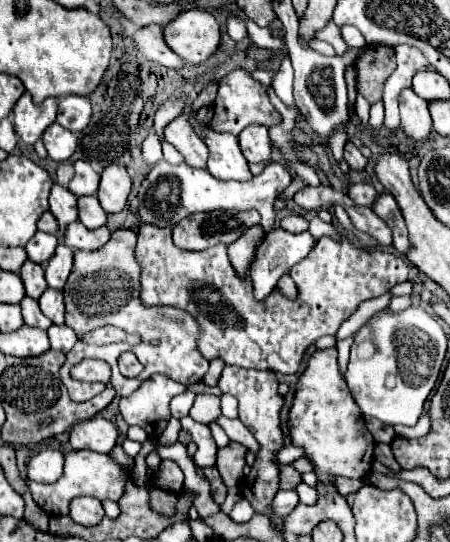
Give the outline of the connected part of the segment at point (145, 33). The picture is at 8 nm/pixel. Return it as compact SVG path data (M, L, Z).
M150 24L144 28L138 28L136 34L132 36L136 48L148 58L154 60L156 64L162 64L166 68L182 68L184 64L178 60L178 56L174 56L174 52L170 52L170 48L166 48L166 42L162 40L162 28L158 24Z

